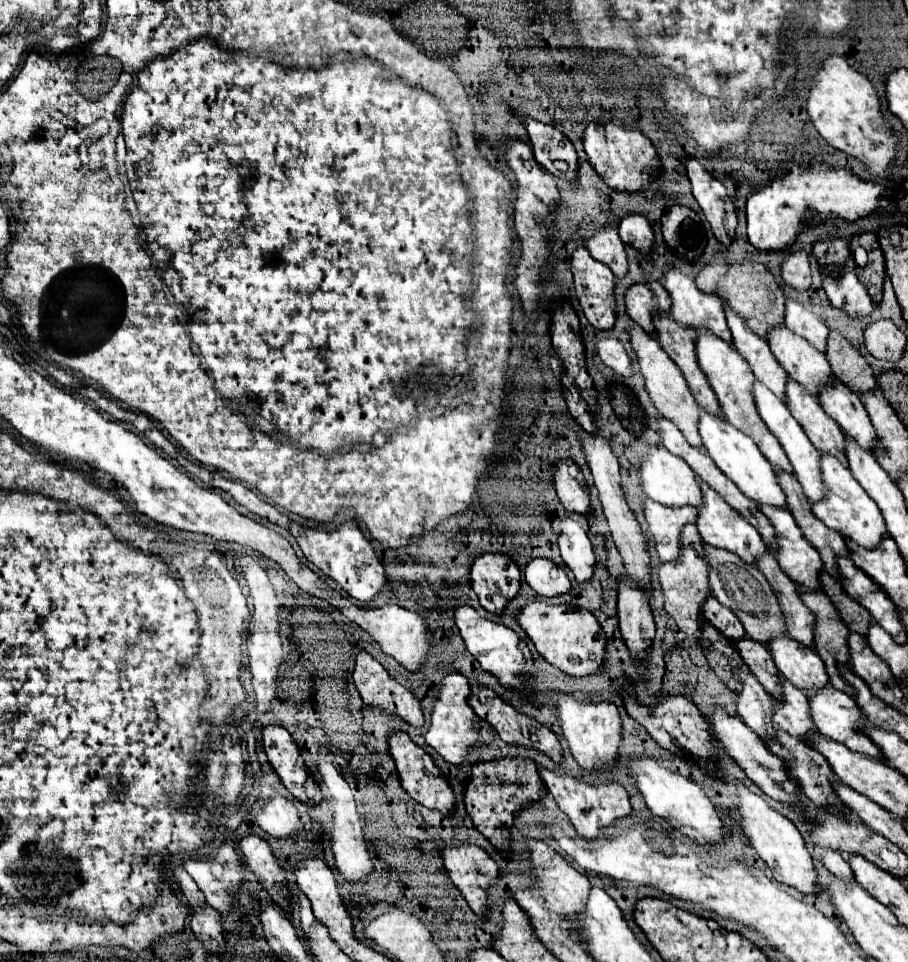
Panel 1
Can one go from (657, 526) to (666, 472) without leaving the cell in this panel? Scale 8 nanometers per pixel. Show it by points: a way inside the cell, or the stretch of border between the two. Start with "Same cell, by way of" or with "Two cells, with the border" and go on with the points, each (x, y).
Two cells, with the border (645, 497), (651, 498), (652, 500), (655, 500), (656, 502), (663, 504), (664, 506), (682, 507), (688, 505), (696, 507), (698, 509)

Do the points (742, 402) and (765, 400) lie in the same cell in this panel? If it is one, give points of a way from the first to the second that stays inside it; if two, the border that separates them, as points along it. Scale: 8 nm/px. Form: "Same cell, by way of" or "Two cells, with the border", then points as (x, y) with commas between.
Two cells, with the border (755, 379), (751, 389), (758, 414), (764, 421), (764, 424), (770, 429), (770, 432), (780, 442), (780, 446), (784, 449), (792, 465), (793, 473)

